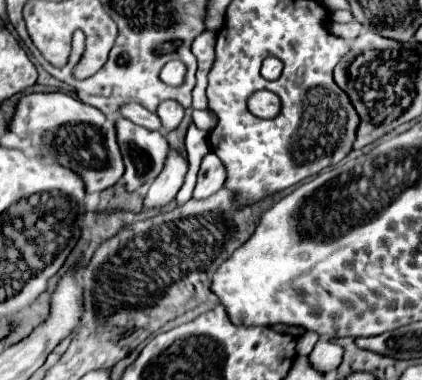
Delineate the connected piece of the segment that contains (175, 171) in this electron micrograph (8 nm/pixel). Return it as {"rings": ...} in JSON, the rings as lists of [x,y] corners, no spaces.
{"rings":[[[170,154],[162,174],[152,182],[152,186],[146,192],[144,208],[146,210],[152,210],[152,208],[160,210],[166,204],[170,204],[176,198],[178,190],[182,188],[186,172],[188,172],[186,158],[182,158],[180,154]]]}

